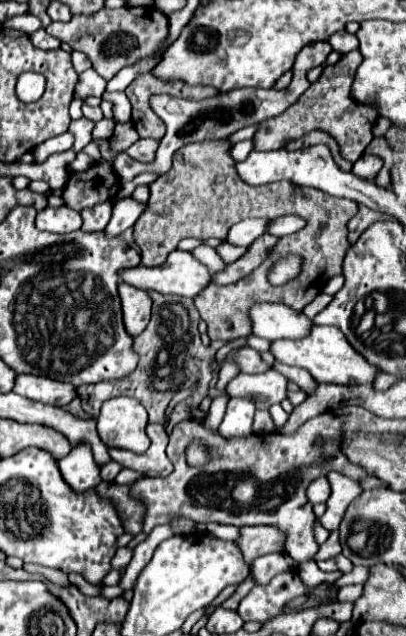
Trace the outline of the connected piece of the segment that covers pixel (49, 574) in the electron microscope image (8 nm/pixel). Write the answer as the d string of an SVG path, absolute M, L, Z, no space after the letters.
M30 563L30 567L26 566L25 570L30 573L41 574L47 581L52 582L58 586L64 587L69 585L68 575L59 569L43 567L41 565Z

